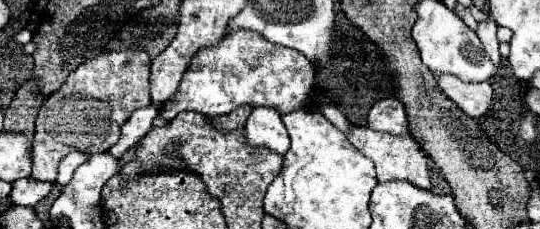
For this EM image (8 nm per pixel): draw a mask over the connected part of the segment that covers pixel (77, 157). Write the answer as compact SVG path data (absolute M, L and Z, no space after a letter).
M71 152L71 154L67 154L65 158L61 158L59 168L57 168L57 182L65 186L65 184L71 180L75 168L81 166L81 164L87 162L87 160L89 160L89 156L83 154L83 152Z

